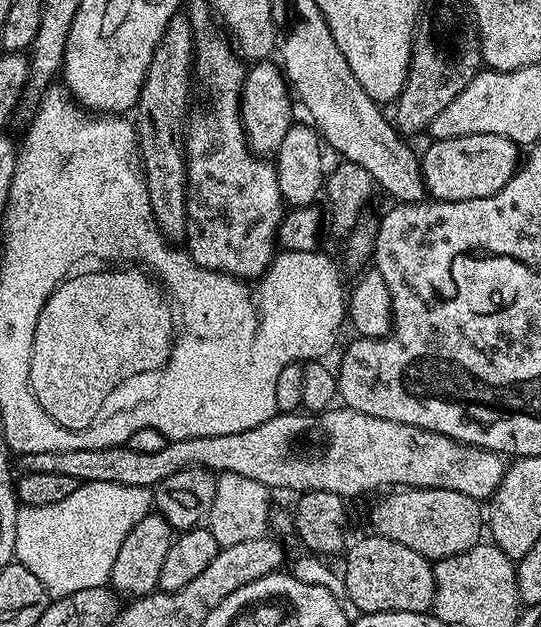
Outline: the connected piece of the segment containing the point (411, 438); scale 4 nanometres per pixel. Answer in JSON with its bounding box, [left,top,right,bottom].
[17,406,508,502]

